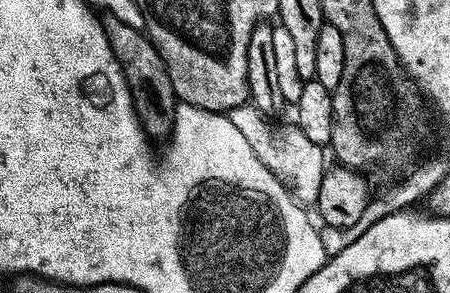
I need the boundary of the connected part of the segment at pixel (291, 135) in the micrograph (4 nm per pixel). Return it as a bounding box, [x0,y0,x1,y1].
[228,103,326,205]

